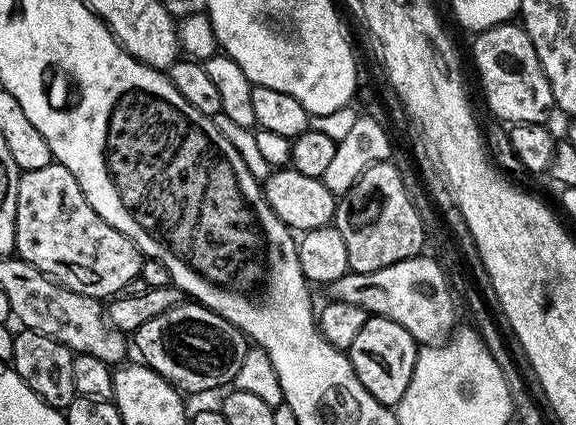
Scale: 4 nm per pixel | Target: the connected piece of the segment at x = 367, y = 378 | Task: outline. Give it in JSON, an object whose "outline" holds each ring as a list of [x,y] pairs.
{"outline":[[[368,315],[365,326],[361,326],[357,338],[353,338],[350,348],[346,349],[357,378],[361,378],[361,386],[365,386],[379,404],[388,406],[398,406],[401,402],[409,378],[413,378],[416,351],[415,339],[405,326],[397,326],[397,322],[384,316],[372,315]]]}

